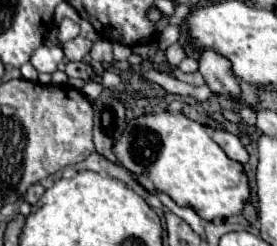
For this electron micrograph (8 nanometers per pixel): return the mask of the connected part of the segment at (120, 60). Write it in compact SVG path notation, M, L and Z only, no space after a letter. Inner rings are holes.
M114 41L112 43L112 49L114 49L114 59L116 59L116 69L120 71L130 71L130 63L128 63L128 53L132 53L132 49L124 43L118 43Z

